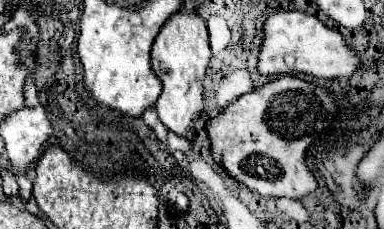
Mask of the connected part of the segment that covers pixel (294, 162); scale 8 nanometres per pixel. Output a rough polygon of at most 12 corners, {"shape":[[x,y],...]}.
{"shape":[[286,75],[206,131],[260,195],[316,191],[306,151],[342,143],[330,89]]}

